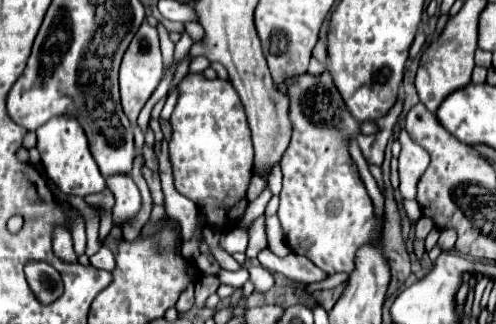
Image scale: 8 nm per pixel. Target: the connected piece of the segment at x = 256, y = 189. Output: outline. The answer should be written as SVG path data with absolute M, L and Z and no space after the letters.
M253 175L251 183L248 187L247 198L253 201L260 196L266 186L266 182L258 175Z

